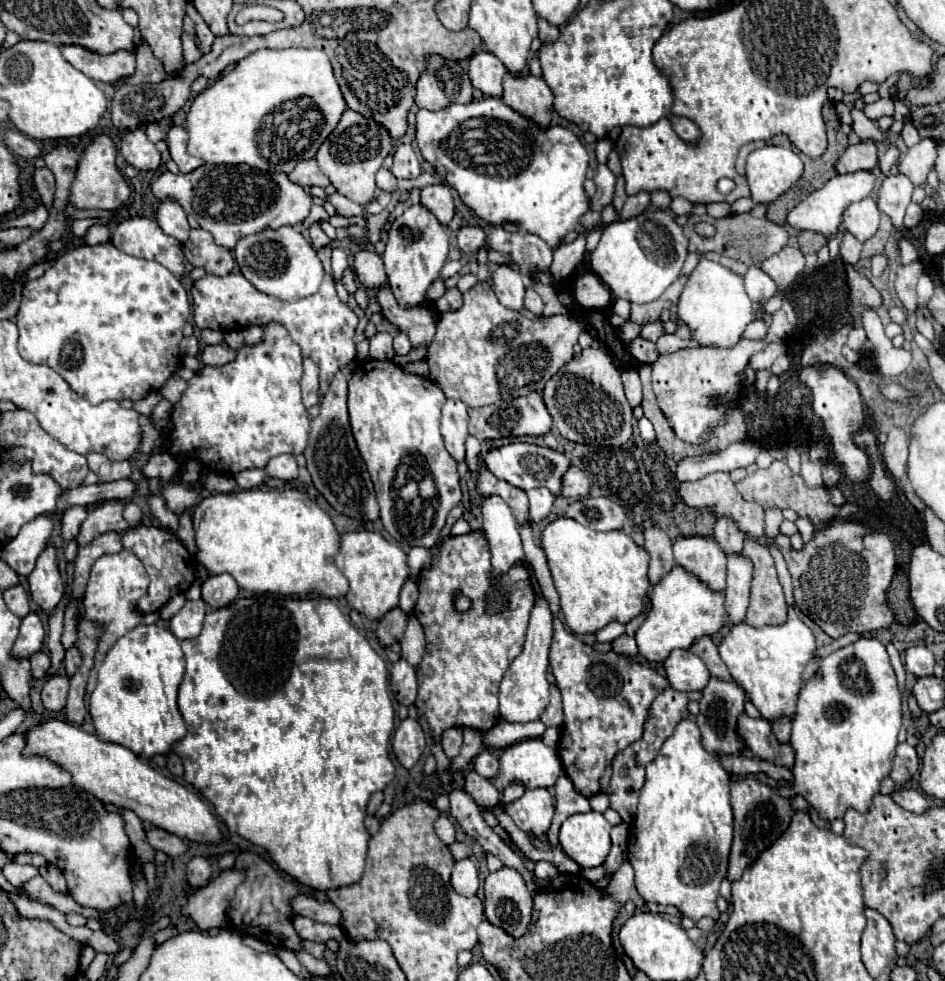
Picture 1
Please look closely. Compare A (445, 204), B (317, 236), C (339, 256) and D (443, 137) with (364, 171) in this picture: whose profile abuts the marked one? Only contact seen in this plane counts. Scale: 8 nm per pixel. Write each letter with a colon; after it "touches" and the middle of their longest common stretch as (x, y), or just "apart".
A: apart
B: apart
C: apart
D: apart

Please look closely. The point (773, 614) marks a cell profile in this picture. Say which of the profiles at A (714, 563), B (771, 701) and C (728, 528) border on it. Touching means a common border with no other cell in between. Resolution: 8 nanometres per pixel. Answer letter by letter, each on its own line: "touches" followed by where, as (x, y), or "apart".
A: apart
B: touches (770, 624)
C: touches (743, 545)

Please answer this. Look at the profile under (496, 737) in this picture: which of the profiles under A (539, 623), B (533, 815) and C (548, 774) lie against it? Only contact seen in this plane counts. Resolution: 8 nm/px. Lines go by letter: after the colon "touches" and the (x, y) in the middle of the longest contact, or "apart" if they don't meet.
A: touches (518, 722)
B: apart
C: touches (521, 741)

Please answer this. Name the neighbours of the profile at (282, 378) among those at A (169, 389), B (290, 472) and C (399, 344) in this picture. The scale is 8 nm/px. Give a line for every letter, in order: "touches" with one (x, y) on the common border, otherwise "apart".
A: touches (181, 393)
B: touches (278, 455)
C: apart

